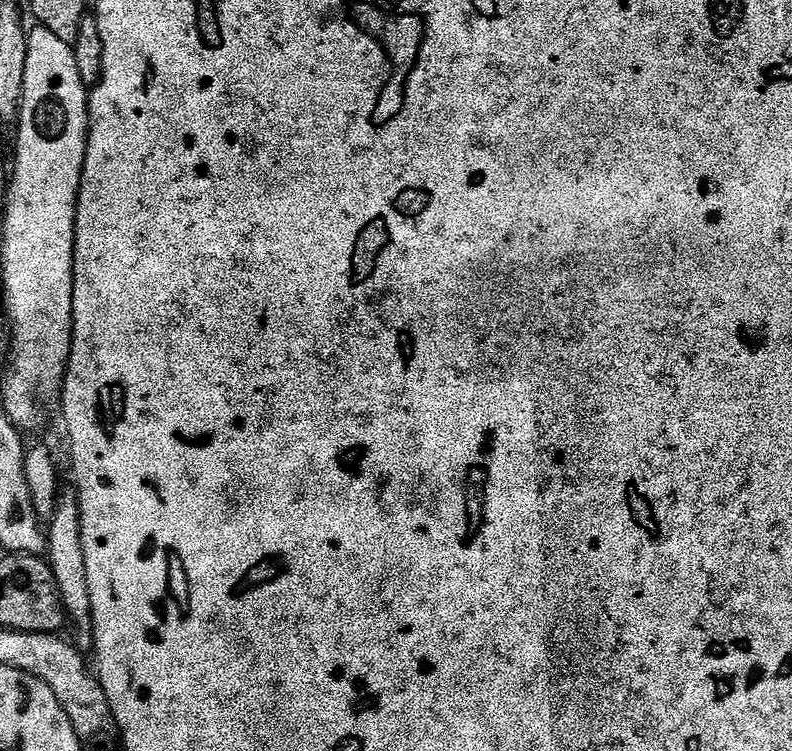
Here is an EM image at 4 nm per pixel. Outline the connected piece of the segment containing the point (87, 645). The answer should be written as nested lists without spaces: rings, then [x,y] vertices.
[[[68,486],[61,491],[56,500],[56,508],[50,514],[50,519],[46,524],[46,559],[48,565],[52,568],[54,582],[58,582],[58,590],[62,598],[64,615],[67,623],[72,628],[71,639],[75,647],[79,648],[81,653],[88,654],[93,651],[94,641],[92,639],[92,607],[90,606],[90,582],[86,582],[86,554],[82,550],[82,526],[80,525],[80,499],[76,497],[75,487]]]

